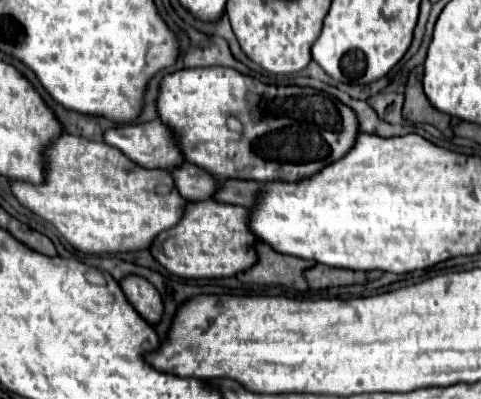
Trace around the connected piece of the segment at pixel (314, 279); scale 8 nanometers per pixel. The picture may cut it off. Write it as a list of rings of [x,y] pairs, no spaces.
[[[315,265],[315,267],[307,269],[303,275],[311,289],[327,289],[327,287],[339,287],[339,285],[365,283],[365,273],[357,273],[351,269],[333,269],[333,267],[323,267],[323,265]]]

